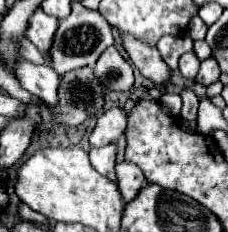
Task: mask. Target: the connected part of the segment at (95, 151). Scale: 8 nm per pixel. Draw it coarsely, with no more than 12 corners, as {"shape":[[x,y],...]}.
{"shape":[[117,146],[91,148],[93,168],[115,182]]}

